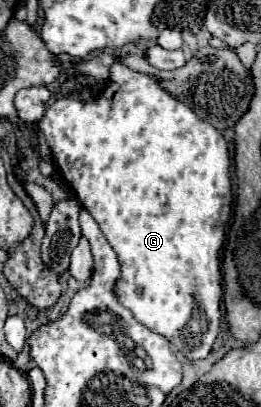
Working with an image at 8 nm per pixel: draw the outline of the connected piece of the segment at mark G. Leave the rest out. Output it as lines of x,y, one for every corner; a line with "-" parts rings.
119,59
111,65
109,87
105,87
105,91
101,93
99,99
79,101
79,99
63,97
63,99
57,99
55,103
49,105
43,119
39,123
35,123
35,127
31,129
29,145
35,153
37,153
37,143
39,143
39,139
37,139
39,131
45,135
45,141
47,141
47,147
53,155
55,167
59,167
65,181
73,187
79,203
93,215
93,219
99,223
103,235
107,237
109,245
117,251
117,257
121,263
121,279
115,287
115,291
119,295
119,303
123,307
127,307
139,323
143,323
145,327
149,327
151,331
155,331
159,335
165,335
171,341
171,345
187,359
205,359
219,335
221,299
223,299
223,285
221,285
223,275
221,275
219,251
225,241
225,225
231,215
231,199
233,199
231,179
229,179
229,151
227,151
227,141
223,139
223,135
211,123
205,123
203,119
199,119
195,115
195,111
185,101
179,101
177,97
169,95
169,91
165,91
153,77
125,67
125,63

